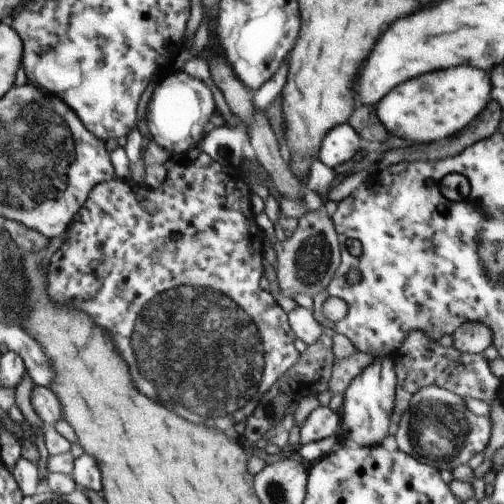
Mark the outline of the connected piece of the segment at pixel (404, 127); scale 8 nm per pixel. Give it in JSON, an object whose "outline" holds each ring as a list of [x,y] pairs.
{"outline":[[[458,66],[403,82],[400,88],[393,88],[381,98],[376,110],[390,135],[415,144],[433,143],[464,130],[487,107],[491,92],[489,74],[478,68]]]}

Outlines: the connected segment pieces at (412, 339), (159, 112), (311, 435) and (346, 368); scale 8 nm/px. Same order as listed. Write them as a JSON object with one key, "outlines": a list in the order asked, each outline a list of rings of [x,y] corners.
{"outlines":[[[[412,331],[406,340],[392,353],[390,358],[394,363],[397,376],[394,421],[409,407],[410,399],[421,388],[436,385],[459,394],[470,396],[490,403],[496,398],[502,381],[490,371],[489,361],[483,354],[471,355],[456,350],[453,346],[440,346],[437,340],[432,340],[422,331]]],[[[178,70],[164,75],[156,85],[148,103],[145,120],[152,140],[175,156],[183,158],[190,148],[202,140],[205,127],[216,110],[210,88],[199,79]]],[[[329,407],[313,410],[302,424],[299,446],[336,436],[340,423],[336,411]]],[[[356,350],[356,353],[349,358],[338,359],[333,365],[332,374],[329,380],[329,390],[334,395],[343,393],[366,367],[371,365],[375,356]]]]}

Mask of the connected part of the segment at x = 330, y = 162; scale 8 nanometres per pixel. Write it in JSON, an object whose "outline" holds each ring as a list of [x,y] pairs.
{"outline":[[[340,124],[322,139],[318,158],[328,168],[345,165],[353,161],[362,143],[361,136],[350,124]]]}

